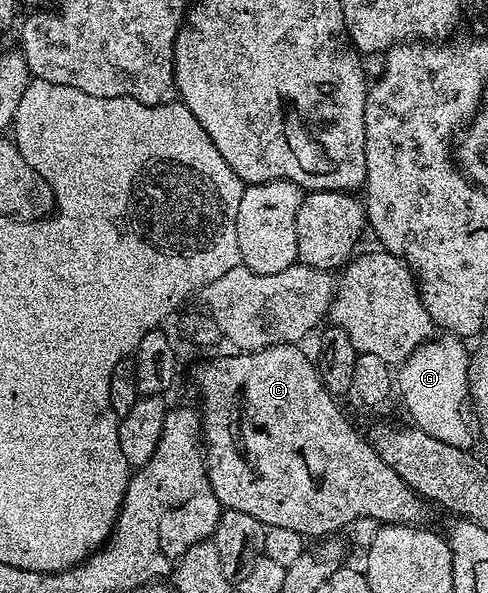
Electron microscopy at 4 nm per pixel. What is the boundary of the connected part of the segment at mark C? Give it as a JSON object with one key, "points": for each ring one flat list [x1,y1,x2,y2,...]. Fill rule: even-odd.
{"points":[[282,342,269,348,248,350,246,352,231,352,228,358,211,358,203,362,195,370,195,386,203,393,203,406,201,405,201,438,205,443,205,457,207,459,207,475,209,484,213,484,213,492,217,496,220,507,237,512,246,512,261,520,261,524,270,529,289,528,289,532,297,532,304,539,323,538,326,534,335,534,338,530,346,531,361,516,369,516,380,524,388,522,405,522,408,524,422,523,424,499,415,491,409,489,405,480,377,456,366,437,359,435,359,430,339,411,336,395,331,394,319,375,318,365,307,359,307,354,298,345]]}

